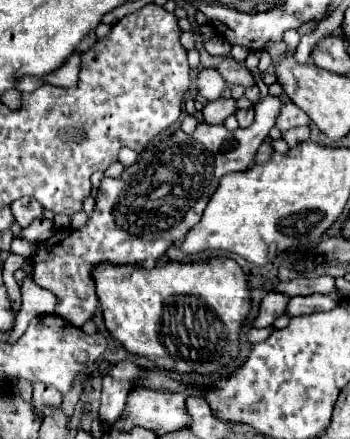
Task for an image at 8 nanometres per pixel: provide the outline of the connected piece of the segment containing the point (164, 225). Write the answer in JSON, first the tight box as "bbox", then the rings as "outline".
{"bbox":[32,96,284,326],"outline":[[[266,96],[260,100],[254,110],[256,118],[252,126],[248,128],[236,128],[234,132],[228,132],[222,124],[206,124],[200,122],[194,134],[184,134],[182,130],[176,130],[168,138],[156,138],[146,146],[136,162],[128,168],[118,178],[108,178],[104,176],[100,186],[98,186],[98,196],[96,196],[96,206],[94,212],[88,216],[88,222],[78,228],[78,230],[56,230],[52,238],[46,242],[38,244],[34,256],[32,256],[32,266],[34,266],[34,282],[40,288],[50,290],[56,296],[56,314],[72,326],[82,326],[86,320],[90,320],[98,308],[98,298],[96,298],[96,288],[94,280],[90,276],[92,266],[98,262],[112,262],[112,264],[142,264],[146,268],[152,268],[156,260],[176,242],[184,240],[184,236],[200,222],[204,208],[216,190],[218,182],[224,174],[230,172],[242,172],[248,170],[254,164],[254,154],[258,146],[264,142],[268,136],[270,128],[274,126],[274,120],[284,104],[284,98],[274,98]]]}

